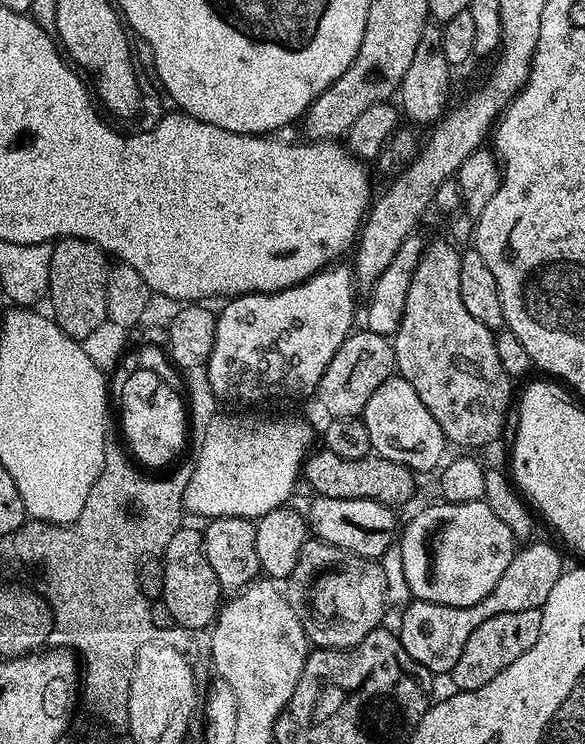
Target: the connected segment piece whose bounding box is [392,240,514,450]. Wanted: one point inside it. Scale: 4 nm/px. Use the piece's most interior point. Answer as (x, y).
(451, 360)

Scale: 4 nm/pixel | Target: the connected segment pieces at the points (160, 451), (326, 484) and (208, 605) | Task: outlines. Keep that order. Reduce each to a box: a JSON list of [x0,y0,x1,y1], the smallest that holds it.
[[118,368,186,468],[302,450,417,506],[162,527,222,628]]

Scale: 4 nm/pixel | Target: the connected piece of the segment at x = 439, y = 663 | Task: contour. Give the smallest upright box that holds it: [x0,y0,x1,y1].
[398,543,566,674]

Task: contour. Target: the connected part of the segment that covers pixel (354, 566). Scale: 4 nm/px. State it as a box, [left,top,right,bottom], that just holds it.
[286,538,388,648]

